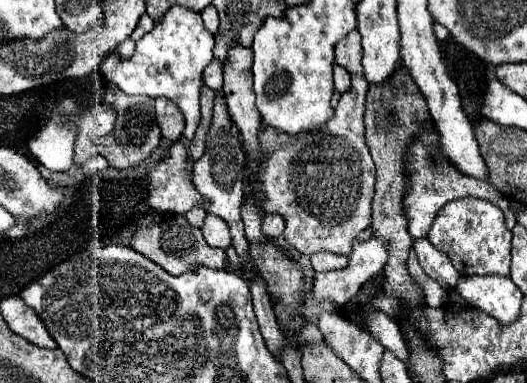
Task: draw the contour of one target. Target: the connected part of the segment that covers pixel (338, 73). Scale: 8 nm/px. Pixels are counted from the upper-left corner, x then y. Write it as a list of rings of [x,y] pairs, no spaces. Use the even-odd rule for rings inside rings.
[[[335,65],[333,67],[333,73],[335,73],[335,87],[337,91],[347,91],[351,87],[351,75],[347,73],[347,69],[343,69],[341,65]]]

